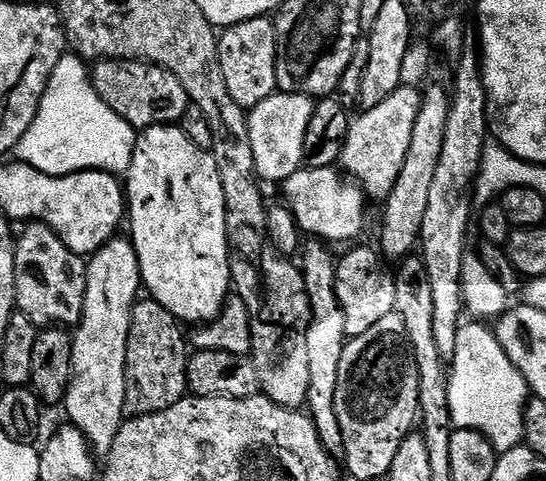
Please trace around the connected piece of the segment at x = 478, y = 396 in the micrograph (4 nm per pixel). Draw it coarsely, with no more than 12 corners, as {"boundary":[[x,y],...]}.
{"boundary":[[465,320],[450,358],[455,428],[521,448],[530,390],[495,332]]}

